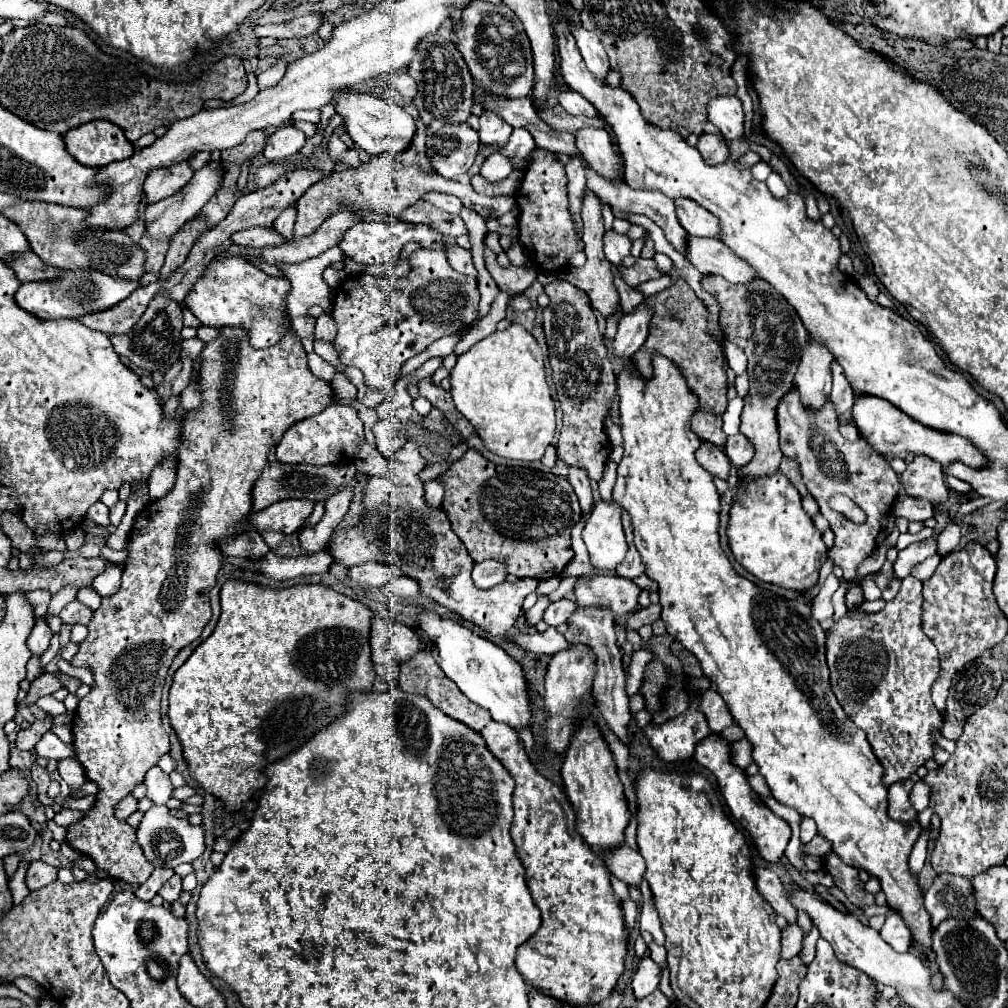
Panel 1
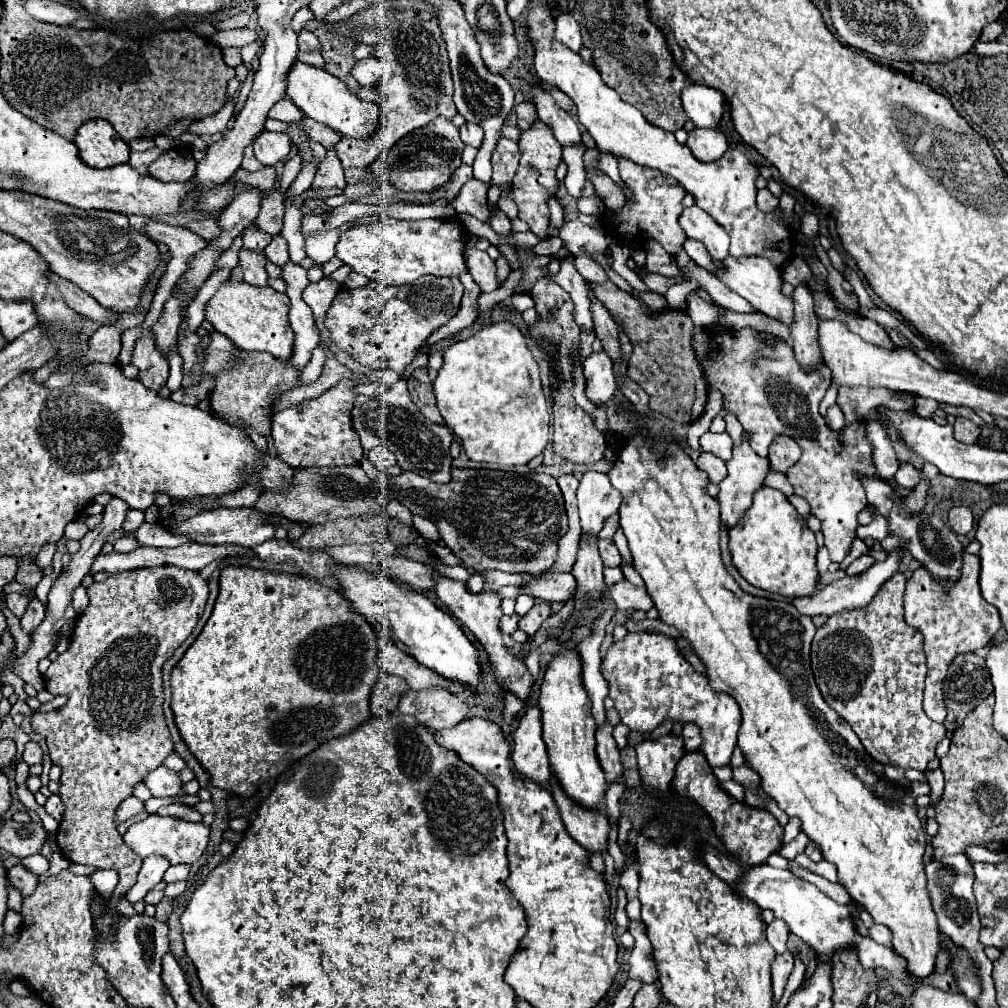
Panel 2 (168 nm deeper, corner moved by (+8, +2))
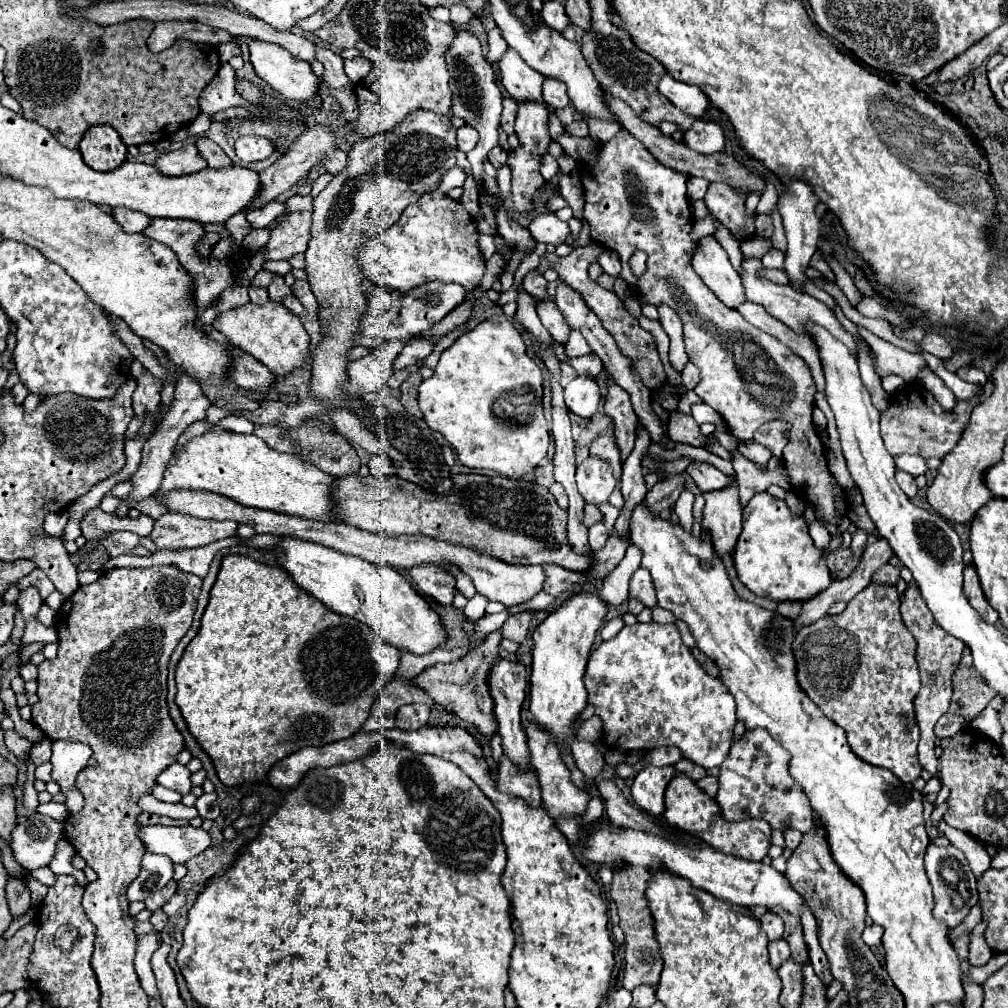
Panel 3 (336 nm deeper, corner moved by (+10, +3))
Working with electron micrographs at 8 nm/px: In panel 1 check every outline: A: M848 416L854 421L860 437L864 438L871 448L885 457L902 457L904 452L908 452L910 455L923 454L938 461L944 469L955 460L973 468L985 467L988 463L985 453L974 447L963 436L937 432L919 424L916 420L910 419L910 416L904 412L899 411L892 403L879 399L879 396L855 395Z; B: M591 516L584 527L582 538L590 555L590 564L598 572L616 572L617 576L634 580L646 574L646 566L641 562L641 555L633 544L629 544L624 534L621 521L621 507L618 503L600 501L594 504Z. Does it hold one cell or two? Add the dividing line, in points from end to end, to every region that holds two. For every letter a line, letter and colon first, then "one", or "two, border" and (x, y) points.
A: one
B: two, border (630, 544), (624, 559), (616, 571)

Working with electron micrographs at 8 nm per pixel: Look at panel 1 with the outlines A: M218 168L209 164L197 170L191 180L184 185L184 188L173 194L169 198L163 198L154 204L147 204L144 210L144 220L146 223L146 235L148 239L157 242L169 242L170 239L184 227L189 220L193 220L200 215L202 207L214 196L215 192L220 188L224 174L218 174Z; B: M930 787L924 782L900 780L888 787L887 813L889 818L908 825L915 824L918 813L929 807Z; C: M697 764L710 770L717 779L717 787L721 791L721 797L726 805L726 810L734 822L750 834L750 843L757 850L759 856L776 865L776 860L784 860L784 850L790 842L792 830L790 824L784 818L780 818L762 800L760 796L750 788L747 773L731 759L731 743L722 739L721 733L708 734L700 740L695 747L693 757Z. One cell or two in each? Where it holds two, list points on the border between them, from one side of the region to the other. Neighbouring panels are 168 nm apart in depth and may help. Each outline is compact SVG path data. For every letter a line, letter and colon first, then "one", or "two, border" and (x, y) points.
A: one
B: two, border (913, 783), (908, 794), (908, 800), (919, 812)
C: one

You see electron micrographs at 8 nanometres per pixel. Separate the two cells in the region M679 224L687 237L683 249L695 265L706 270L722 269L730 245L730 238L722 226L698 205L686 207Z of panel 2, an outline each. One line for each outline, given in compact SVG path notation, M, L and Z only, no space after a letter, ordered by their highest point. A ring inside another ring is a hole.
M698 205L686 207L679 224L687 238L702 242L712 260L712 270L722 269L723 262L729 256L730 245L730 238L722 226Z
M687 238L684 241L683 249L687 252L688 257L695 262L695 265L706 268L706 270L712 270L712 260L706 248L699 240Z

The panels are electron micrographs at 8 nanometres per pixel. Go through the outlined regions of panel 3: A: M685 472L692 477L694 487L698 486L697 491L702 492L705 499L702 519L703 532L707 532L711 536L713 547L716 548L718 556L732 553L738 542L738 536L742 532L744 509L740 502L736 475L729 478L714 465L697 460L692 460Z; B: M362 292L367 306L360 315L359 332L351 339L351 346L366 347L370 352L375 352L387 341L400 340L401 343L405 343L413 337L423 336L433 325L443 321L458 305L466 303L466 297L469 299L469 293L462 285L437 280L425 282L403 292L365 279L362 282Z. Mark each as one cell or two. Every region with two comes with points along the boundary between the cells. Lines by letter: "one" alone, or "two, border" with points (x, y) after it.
A: two, border (729, 478), (728, 483), (722, 488), (702, 492)
B: one

